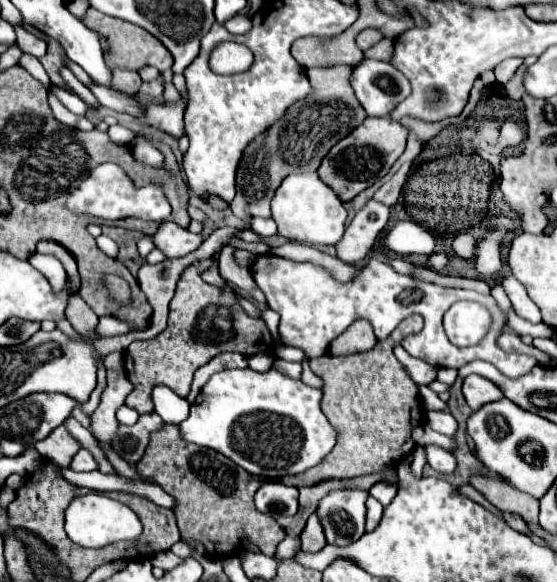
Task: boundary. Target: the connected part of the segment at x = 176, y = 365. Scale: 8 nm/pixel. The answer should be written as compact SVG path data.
M209 257L205 261L191 263L179 283L175 297L169 305L169 325L155 339L133 341L125 353L125 369L135 385L131 393L131 409L137 413L151 413L151 389L155 385L171 387L179 397L187 397L193 373L211 361L221 351L237 351L245 357L251 357L259 351L273 349L271 333L261 319L251 319L245 309L239 305L239 299L233 287L215 287L201 279L209 267L215 265L215 259Z

